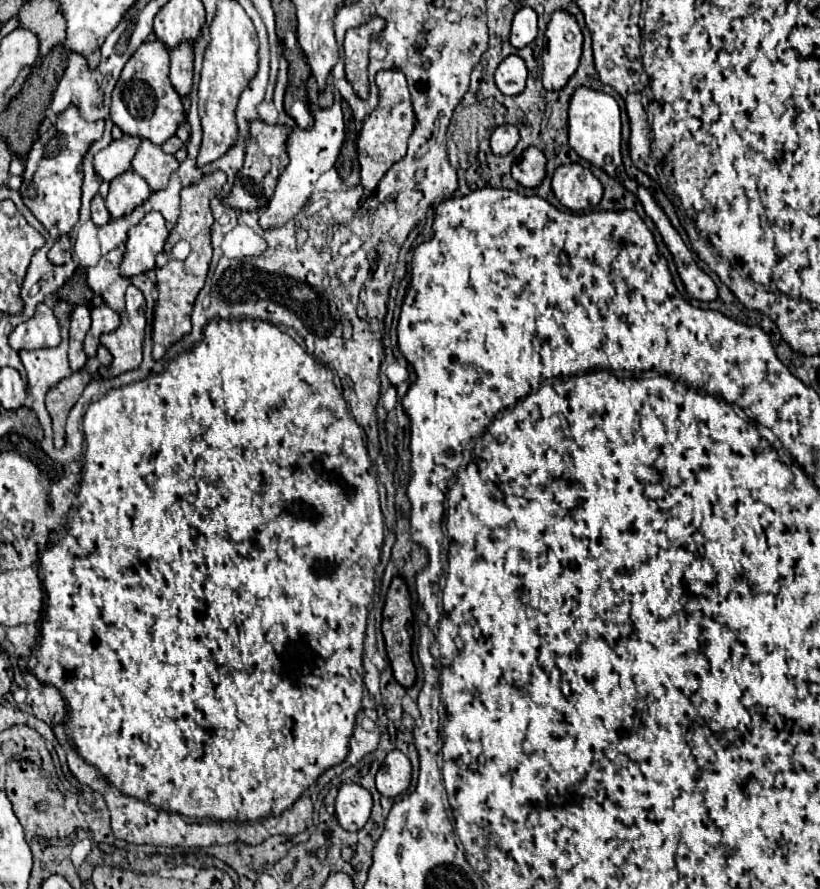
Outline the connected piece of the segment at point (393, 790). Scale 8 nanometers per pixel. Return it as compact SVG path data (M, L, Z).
M391 751L379 767L377 791L385 797L395 797L403 793L411 783L411 763L401 751Z

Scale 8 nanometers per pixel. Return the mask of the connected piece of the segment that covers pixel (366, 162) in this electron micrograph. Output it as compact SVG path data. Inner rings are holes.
M385 69L377 73L375 83L379 87L379 105L363 121L363 129L357 139L360 179L365 189L365 197L373 193L373 189L377 187L381 177L387 173L387 169L405 157L407 139L413 133L413 125L415 125L415 113L411 107L405 75L397 69Z

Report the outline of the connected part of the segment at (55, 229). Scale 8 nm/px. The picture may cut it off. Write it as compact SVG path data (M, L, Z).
M71 105L67 111L57 115L55 123L51 123L49 119L41 123L39 139L33 143L27 155L19 193L23 197L23 203L43 223L43 227L55 241L55 245L47 255L53 265L63 265L71 261L71 229L79 221L79 207L81 207L81 161L89 145L97 141L101 135L103 135L103 121L87 123L79 117L77 109Z

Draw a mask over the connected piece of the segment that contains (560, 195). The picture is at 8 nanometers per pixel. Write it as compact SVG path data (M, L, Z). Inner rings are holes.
M579 163L557 167L551 177L551 189L559 203L571 211L597 207L603 197L603 189L597 177Z

